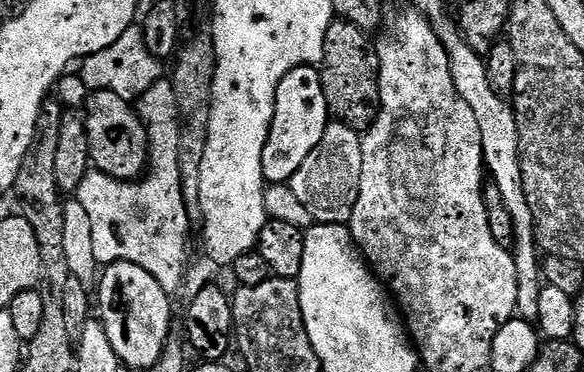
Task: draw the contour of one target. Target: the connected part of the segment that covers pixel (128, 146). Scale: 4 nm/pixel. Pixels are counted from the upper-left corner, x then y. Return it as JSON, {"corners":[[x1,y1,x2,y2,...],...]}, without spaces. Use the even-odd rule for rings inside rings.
{"corners":[[95,90,89,95,86,102,84,117,86,119,86,135,90,141,91,163,102,173,119,178,121,182,132,182,141,179,147,173,150,161,150,137,146,135,146,126,142,122,142,117,131,103,125,102,116,92,104,92]]}

